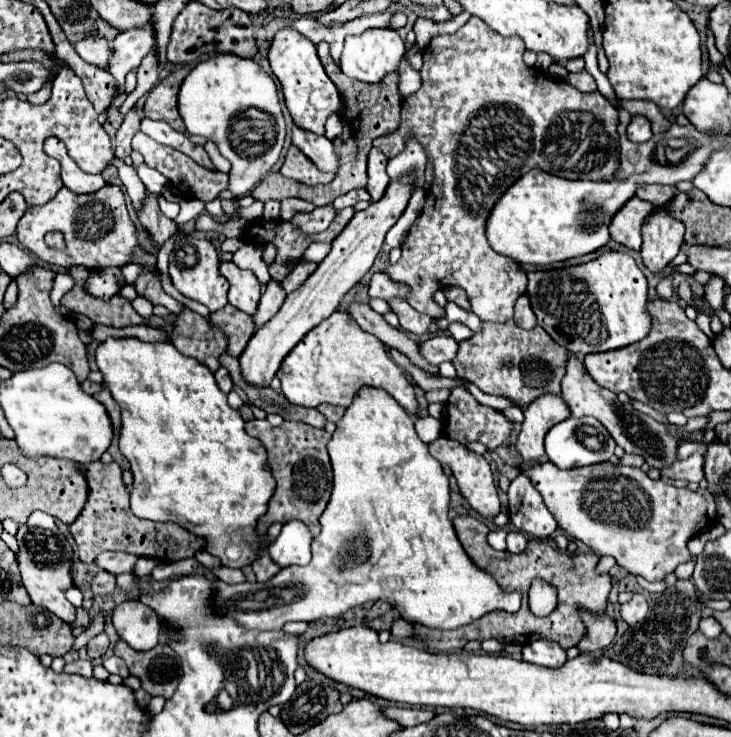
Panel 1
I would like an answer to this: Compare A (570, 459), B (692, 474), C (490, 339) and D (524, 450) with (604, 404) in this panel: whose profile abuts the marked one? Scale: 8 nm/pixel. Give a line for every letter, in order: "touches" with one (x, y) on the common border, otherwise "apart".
A: touches (600, 423)
B: touches (670, 466)
C: touches (564, 374)
D: touches (566, 404)

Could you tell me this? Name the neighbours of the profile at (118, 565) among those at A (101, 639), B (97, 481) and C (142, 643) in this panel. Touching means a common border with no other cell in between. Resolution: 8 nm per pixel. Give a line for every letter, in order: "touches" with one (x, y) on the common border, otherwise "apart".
A: apart
B: touches (116, 551)
C: apart

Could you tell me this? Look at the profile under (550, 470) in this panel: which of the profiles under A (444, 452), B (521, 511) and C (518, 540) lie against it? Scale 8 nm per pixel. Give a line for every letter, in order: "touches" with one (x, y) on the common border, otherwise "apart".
A: apart
B: touches (534, 487)
C: apart

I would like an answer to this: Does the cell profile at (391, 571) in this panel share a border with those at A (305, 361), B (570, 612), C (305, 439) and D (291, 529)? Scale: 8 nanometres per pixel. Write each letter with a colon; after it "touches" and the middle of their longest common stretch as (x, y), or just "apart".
A: touches (387, 394)
B: touches (484, 571)
C: touches (332, 485)
D: touches (307, 563)

